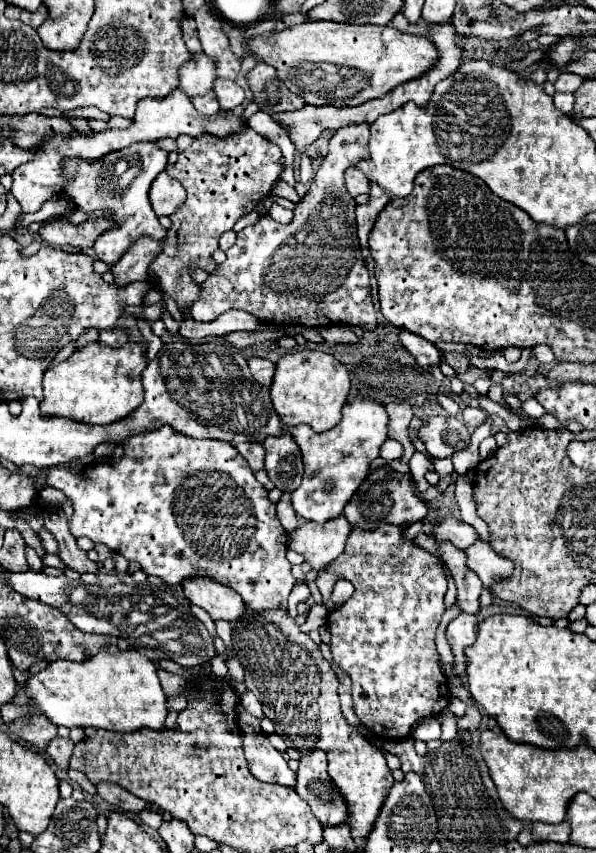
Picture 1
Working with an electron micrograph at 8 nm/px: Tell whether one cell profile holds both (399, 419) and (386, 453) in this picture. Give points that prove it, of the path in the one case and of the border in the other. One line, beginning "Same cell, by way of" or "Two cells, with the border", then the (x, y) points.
Two cells, with the border (388, 436), (395, 438), (397, 441), (399, 441), (399, 443), (401, 443), (401, 445), (403, 445), (404, 451), (400, 459)

